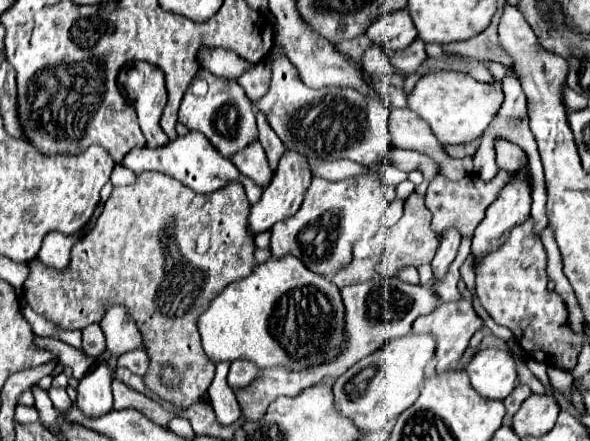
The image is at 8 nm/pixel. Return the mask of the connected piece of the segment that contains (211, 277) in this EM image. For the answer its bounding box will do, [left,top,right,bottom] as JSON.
[22,171,254,409]

